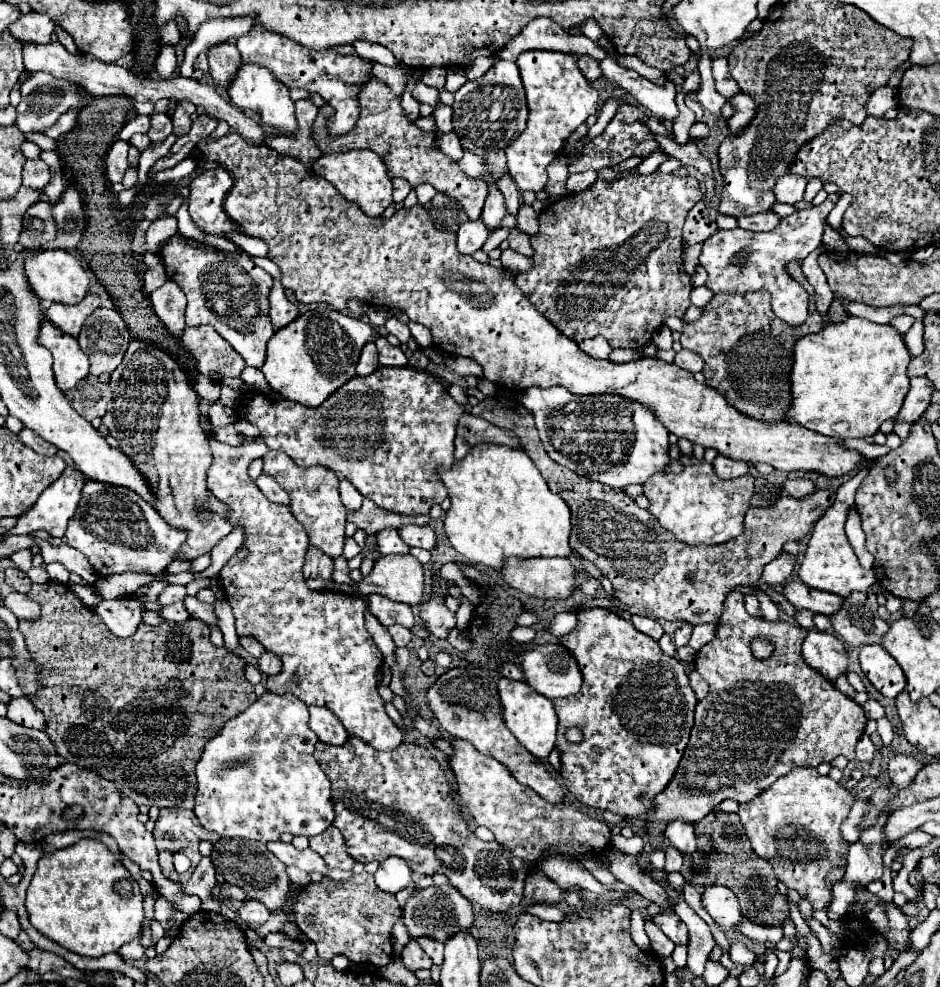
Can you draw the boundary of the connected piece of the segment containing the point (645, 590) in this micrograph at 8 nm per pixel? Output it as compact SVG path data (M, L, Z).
M492 395L480 401L478 405L472 407L472 415L482 417L502 429L510 429L516 433L520 439L522 449L526 455L534 461L534 465L542 471L548 487L560 495L570 511L572 511L572 535L570 543L572 549L586 561L590 561L604 577L608 577L614 585L616 599L624 603L626 607L640 605L648 609L648 615L660 619L660 621L686 621L690 625L700 625L700 623L718 623L726 595L732 589L738 587L748 587L754 589L758 585L758 579L762 575L762 567L780 553L784 553L784 545L788 541L802 541L810 531L812 525L826 513L826 509L834 503L836 493L828 489L818 489L814 495L808 495L808 499L792 499L792 497L780 497L774 505L770 507L750 507L746 513L746 527L748 531L740 535L740 539L732 539L732 543L724 543L724 547L688 547L686 543L680 543L674 535L670 535L658 521L652 517L646 509L640 509L622 489L610 489L608 485L602 485L594 479L586 479L570 471L568 467L558 465L556 461L548 459L548 453L538 437L534 419L528 409L522 407L522 403L508 399L504 395Z

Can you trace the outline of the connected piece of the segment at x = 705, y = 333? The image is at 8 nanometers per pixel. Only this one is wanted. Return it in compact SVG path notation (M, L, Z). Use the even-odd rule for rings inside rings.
M808 285L808 293L812 297L810 301L810 315L800 327L788 327L788 323L780 321L770 305L770 293L744 293L744 295L714 295L712 301L704 307L704 315L684 325L684 333L680 337L680 343L684 349L694 351L704 359L704 377L706 385L716 389L736 411L744 413L746 417L776 423L786 421L786 413L792 407L792 357L794 357L794 345L800 337L808 333L818 333L822 329L822 317L814 305L814 289Z

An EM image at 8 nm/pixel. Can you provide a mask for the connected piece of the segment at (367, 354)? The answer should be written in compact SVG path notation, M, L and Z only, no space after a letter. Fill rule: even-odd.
M366 343L364 349L362 349L362 355L360 355L360 361L356 365L356 375L370 375L372 371L376 371L380 367L378 363L378 355L376 355L376 347L374 343Z

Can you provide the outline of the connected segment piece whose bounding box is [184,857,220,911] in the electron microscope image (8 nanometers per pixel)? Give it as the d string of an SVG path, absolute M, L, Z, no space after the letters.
M202 857L198 863L192 881L184 883L184 891L198 895L202 899L202 909L206 911L220 911L220 899L212 897L212 889L216 885L216 871L210 857Z

